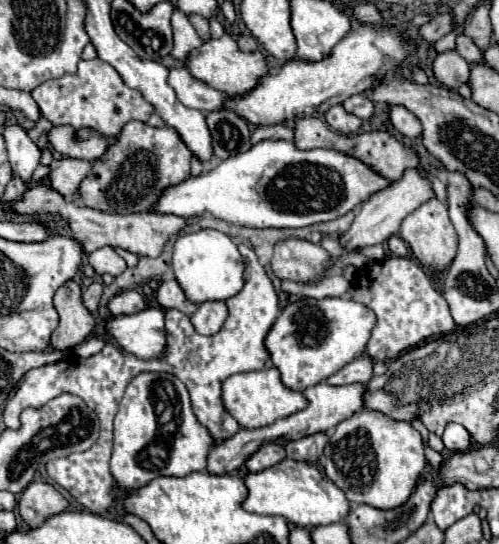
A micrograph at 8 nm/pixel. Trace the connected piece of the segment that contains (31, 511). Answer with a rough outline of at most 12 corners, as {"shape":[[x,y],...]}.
{"shape":[[31,482],[19,498],[27,528],[65,512],[69,502],[47,482]]}

